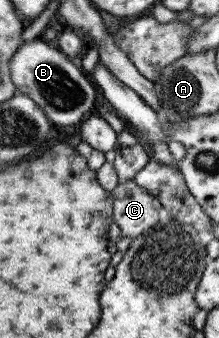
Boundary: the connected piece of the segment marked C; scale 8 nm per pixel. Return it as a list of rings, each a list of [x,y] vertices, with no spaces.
[[[136,181],[118,183],[111,190],[113,221],[118,224],[122,238],[136,238],[158,222],[161,202]]]

